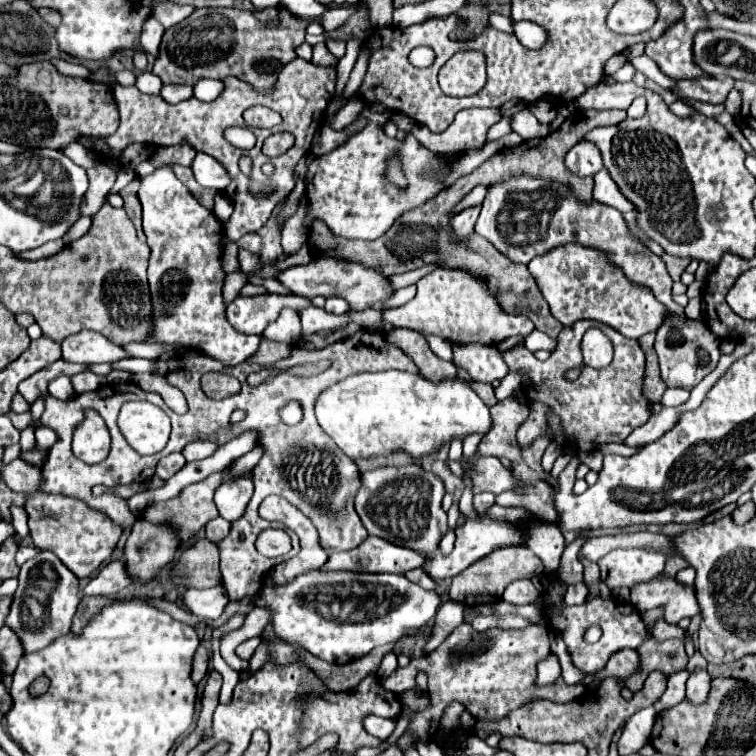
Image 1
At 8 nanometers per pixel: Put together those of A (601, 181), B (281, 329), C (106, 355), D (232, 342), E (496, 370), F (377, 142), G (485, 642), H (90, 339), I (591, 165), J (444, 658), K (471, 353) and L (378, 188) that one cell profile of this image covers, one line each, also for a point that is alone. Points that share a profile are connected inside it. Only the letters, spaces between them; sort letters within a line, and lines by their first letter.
A
B
C H
D
E K
F L
G J
I

